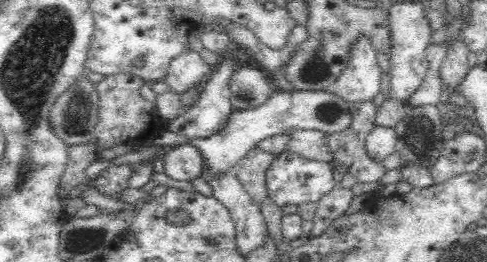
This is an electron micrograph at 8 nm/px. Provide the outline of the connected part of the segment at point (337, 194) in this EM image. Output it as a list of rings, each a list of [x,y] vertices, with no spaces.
[[[340,186],[334,187],[328,194],[325,194],[317,202],[319,206],[317,206],[317,213],[313,220],[315,226],[309,234],[309,238],[321,236],[335,220],[338,220],[342,215],[346,215],[354,197],[351,189]]]

